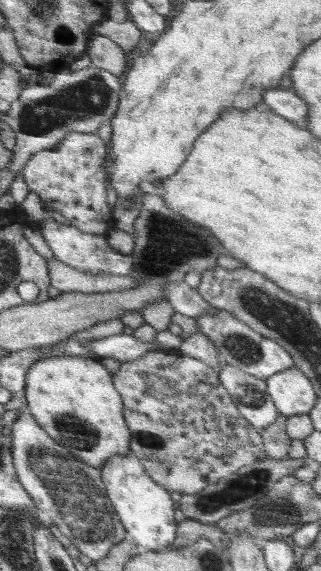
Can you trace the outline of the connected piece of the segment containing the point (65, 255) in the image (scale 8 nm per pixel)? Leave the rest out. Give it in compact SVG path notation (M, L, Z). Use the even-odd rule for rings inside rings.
M53 219L35 226L40 230L47 245L53 250L53 255L59 261L67 265L89 273L89 275L129 275L133 266L133 257L129 254L121 254L114 251L106 241L106 235L82 232L79 228L64 223L58 223Z

